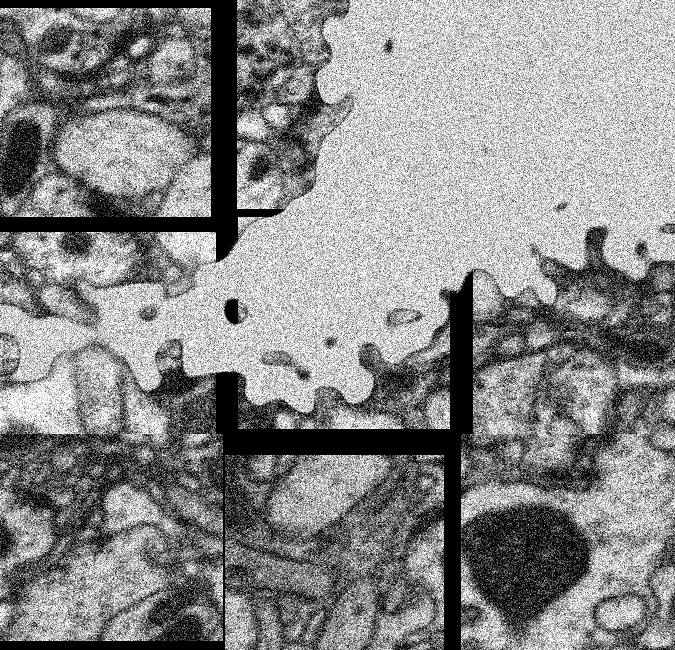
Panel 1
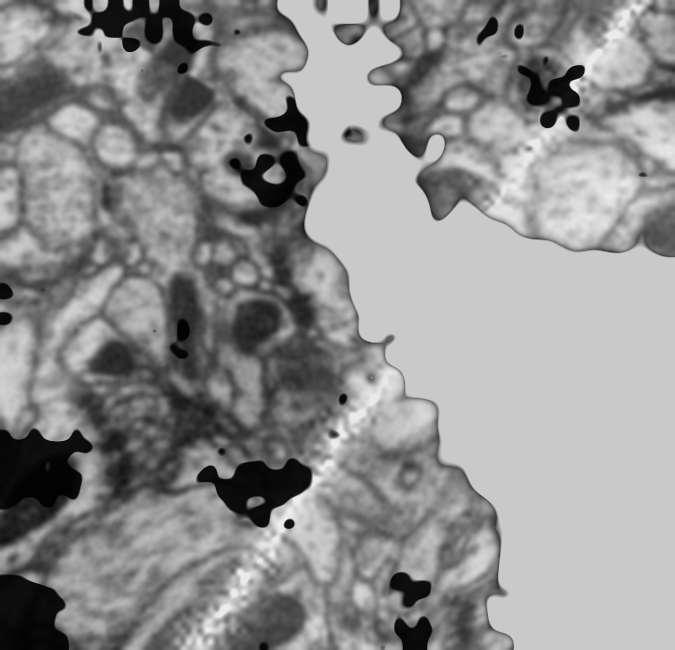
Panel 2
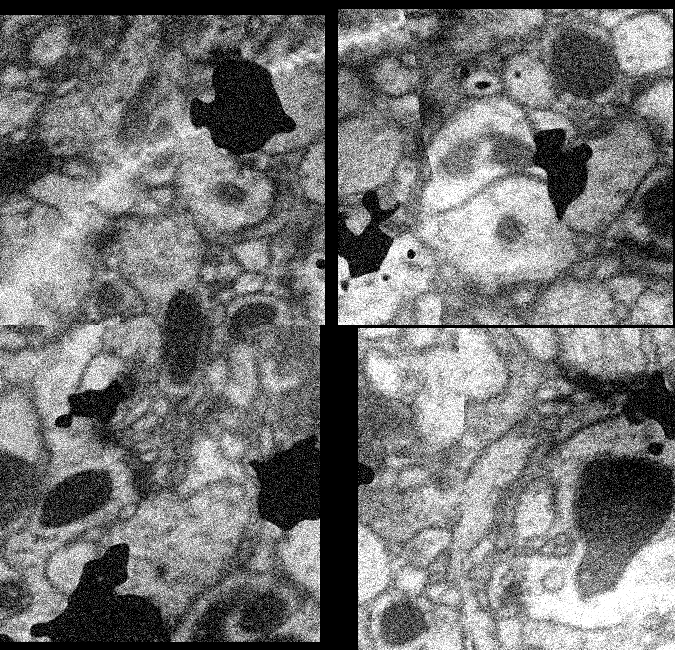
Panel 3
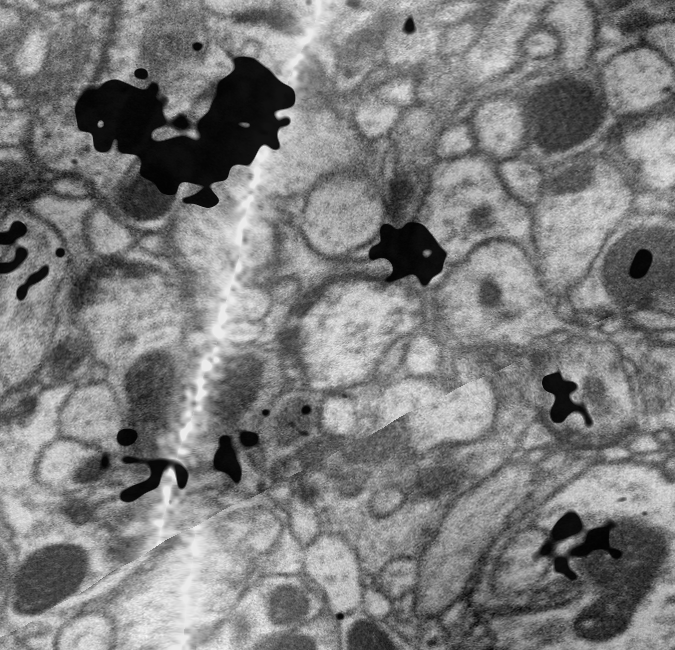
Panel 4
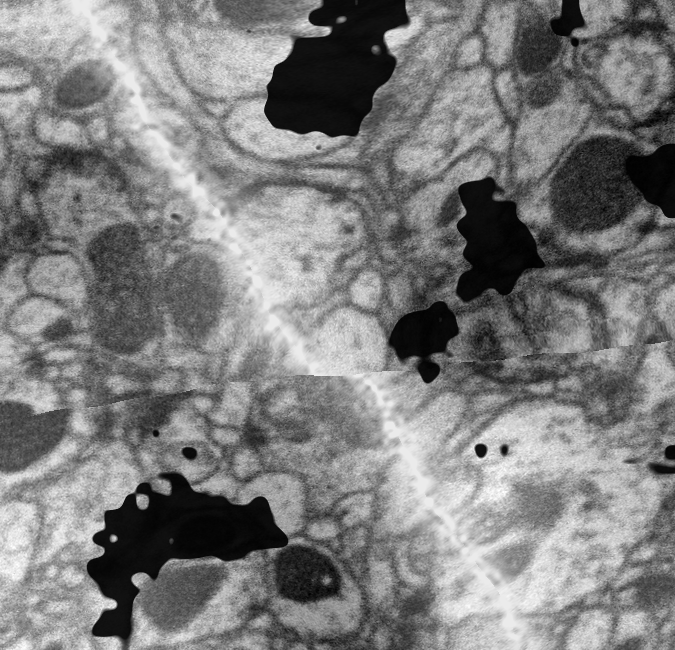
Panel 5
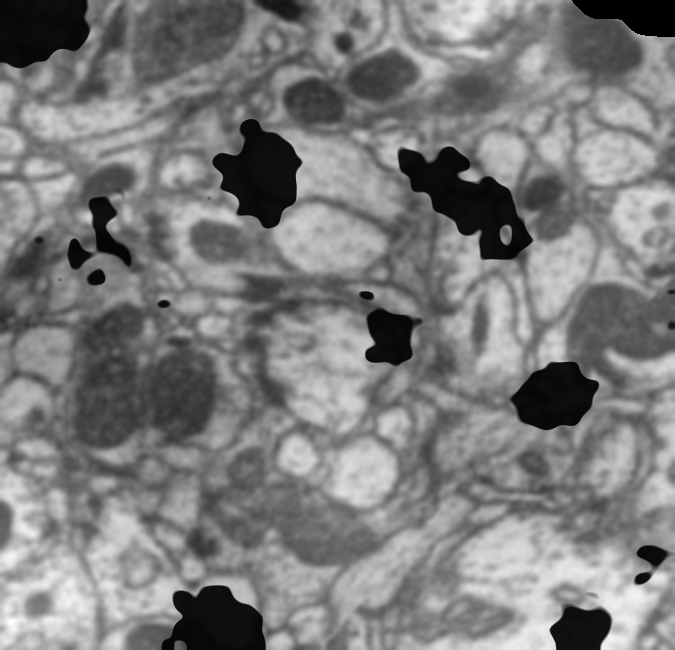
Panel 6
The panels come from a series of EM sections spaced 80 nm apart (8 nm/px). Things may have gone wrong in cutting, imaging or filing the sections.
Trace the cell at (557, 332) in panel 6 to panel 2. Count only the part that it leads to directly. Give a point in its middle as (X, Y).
(674, 231)

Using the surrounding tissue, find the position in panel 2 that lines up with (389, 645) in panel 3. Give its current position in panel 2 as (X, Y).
(338, 640)

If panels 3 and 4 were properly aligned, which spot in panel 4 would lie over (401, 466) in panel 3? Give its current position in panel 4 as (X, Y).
(379, 485)

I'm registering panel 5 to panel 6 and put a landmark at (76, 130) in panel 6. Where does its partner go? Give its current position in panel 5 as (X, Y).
(44, 35)

